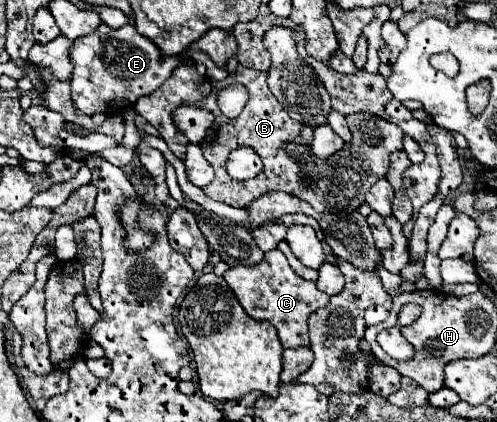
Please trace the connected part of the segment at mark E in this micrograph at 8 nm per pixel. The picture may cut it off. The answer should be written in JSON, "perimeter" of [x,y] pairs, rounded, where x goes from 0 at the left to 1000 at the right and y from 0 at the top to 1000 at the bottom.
{"perimeter":[[[201,57],[189,81],[177,81],[169,90],[149,95],[141,114],[141,142],[149,152],[145,171],[145,242],[165,270],[229,270],[245,265],[258,246],[270,246],[278,227],[306,223],[314,209],[322,209],[346,175],[350,161],[358,161],[366,147],[358,147],[358,133],[326,133],[318,109],[274,76],[266,57],[245,66],[221,66],[213,57]]]}

